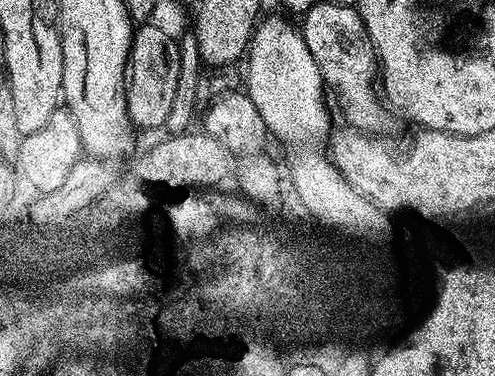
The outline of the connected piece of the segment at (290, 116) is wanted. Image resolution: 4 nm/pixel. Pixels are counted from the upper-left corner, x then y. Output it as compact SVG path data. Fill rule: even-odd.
M268 17L257 24L252 43L246 54L248 61L248 98L258 107L258 115L266 123L273 138L288 141L291 137L309 137L316 141L333 132L332 117L324 102L326 74L320 70L310 47L306 47L304 34L287 21L289 18Z

